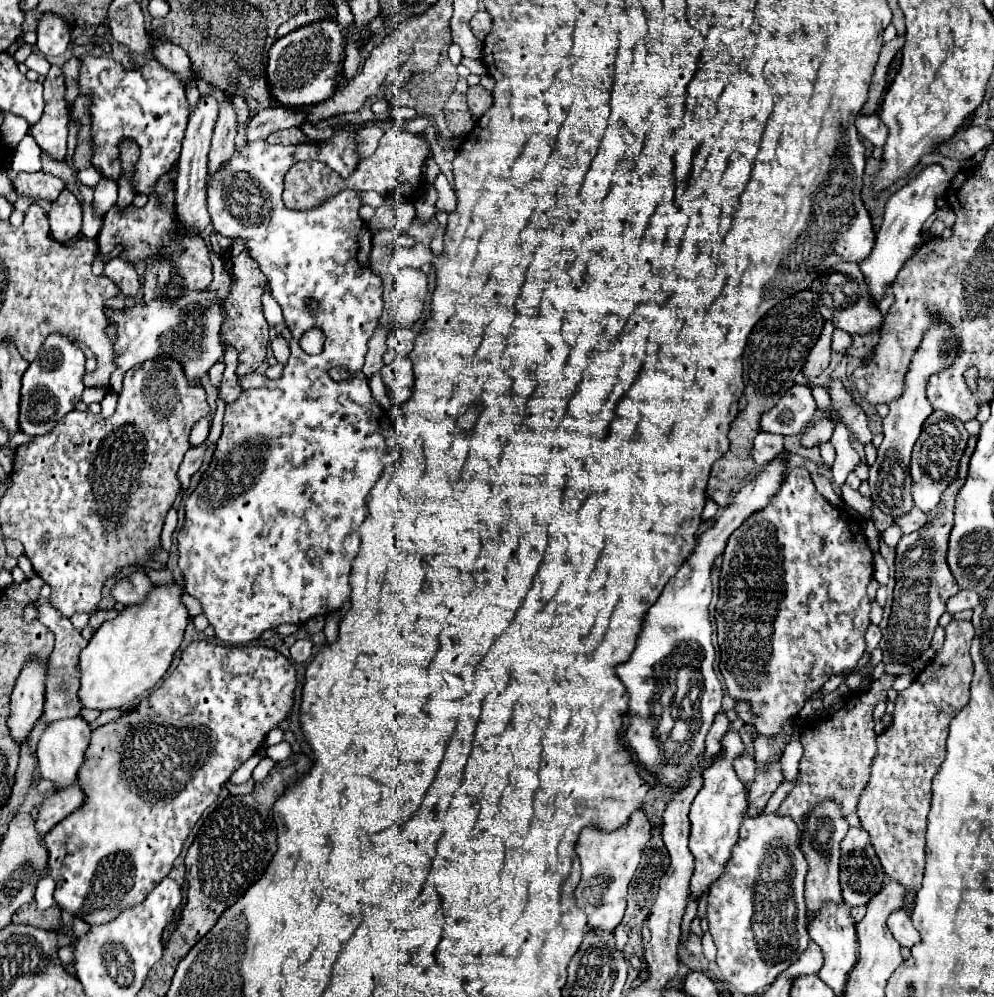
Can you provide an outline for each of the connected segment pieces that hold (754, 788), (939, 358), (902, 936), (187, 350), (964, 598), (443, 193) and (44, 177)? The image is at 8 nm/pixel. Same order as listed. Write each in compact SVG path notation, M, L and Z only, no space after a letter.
M778 754L774 764L756 764L756 778L748 786L748 812L746 812L748 816L760 816L770 796L776 792L776 788L784 780L780 758L782 754Z
M934 320L930 324L930 328L926 328L924 338L918 346L918 350L914 352L914 358L908 366L906 372L906 382L904 382L904 392L898 400L890 402L890 412L888 416L882 420L882 428L884 428L884 440L878 448L878 458L874 462L874 466L870 468L870 490L872 490L872 500L874 504L884 512L890 514L892 518L898 518L900 514L908 514L914 506L912 500L912 476L910 476L910 454L912 448L922 432L922 424L924 420L932 414L932 406L926 398L926 384L928 378L932 374L936 374L938 370L944 370L948 366L946 356L950 356L950 352L946 352L946 344L942 344L942 340L946 340L946 336L950 336L950 332L954 332L954 328L946 322L946 320Z
M898 910L898 912L890 914L888 928L894 934L894 938L900 942L900 946L912 948L914 944L920 942L920 934L918 934L918 930L914 928L910 916L904 910Z
M186 292L182 300L152 300L152 302L134 302L124 310L104 308L104 314L110 324L116 328L114 340L114 364L116 370L110 374L110 388L120 392L123 387L124 372L144 360L154 356L174 356L182 360L190 380L202 380L202 376L216 364L224 354L224 344L218 338L218 328L222 322L220 300L214 292Z
M960 590L956 596L948 600L948 612L956 614L968 608L974 608L978 604L978 594L974 590Z
M440 174L440 176L436 178L434 186L436 186L436 190L438 190L436 210L438 210L438 212L440 212L440 210L442 210L442 212L448 212L448 214L454 212L454 208L456 208L456 194L454 194L450 182L446 180L446 176Z
M40 170L40 172L32 172L32 174L20 172L14 182L14 188L18 194L24 194L28 198L54 202L58 198L58 194L66 188L66 184L60 178Z

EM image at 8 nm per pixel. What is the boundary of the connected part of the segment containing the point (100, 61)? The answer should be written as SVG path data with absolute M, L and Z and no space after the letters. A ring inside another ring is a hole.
M88 56L80 62L78 92L92 104L88 108L92 120L92 166L106 178L118 182L122 176L120 144L124 140L134 140L140 146L140 164L134 166L130 182L136 194L152 194L156 182L170 172L182 149L188 100L180 76L158 64L154 58L136 70L126 70L116 60Z

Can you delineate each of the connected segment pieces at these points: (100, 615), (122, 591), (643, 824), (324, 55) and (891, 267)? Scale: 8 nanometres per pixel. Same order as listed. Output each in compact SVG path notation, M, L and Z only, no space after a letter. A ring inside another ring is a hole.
M98 610L98 612L94 612L94 614L90 616L90 622L86 624L86 628L82 630L82 636L84 636L86 640L90 640L90 638L94 636L94 632L96 632L106 620L114 618L116 614L118 614L118 610Z
M136 570L132 576L116 580L116 584L112 588L112 596L116 602L130 606L130 604L138 604L138 602L146 600L150 588L152 588L152 582L144 574L144 570Z
M642 808L634 810L624 826L614 832L602 832L596 826L586 826L576 842L576 852L582 862L582 878L576 888L576 902L588 914L588 926L614 930L626 910L626 890L638 868L642 846L650 840L650 822Z
M320 20L280 38L270 48L266 66L266 82L270 88L270 96L274 98L274 102L288 108L326 102L336 90L338 70L342 68L344 56L344 40L338 38L336 20Z
M928 166L924 168L914 180L910 180L904 188L900 188L892 198L886 202L886 212L882 226L876 234L876 242L872 252L866 256L866 260L860 262L860 270L864 274L868 294L874 304L878 304L886 296L886 286L892 284L898 276L898 272L904 268L904 264L914 256L914 252L922 244L922 226L924 222L934 214L936 210L936 198L944 194L950 186L950 178L944 172L942 166Z

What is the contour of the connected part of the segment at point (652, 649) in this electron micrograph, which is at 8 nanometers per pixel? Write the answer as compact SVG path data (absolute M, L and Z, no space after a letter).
M786 454L776 456L752 482L746 482L738 494L732 498L732 504L722 510L722 514L716 518L714 526L710 526L702 538L698 540L692 556L682 564L678 574L670 578L664 592L656 600L656 604L648 610L644 628L638 636L638 644L634 654L628 662L620 664L616 674L624 682L628 694L630 694L630 708L628 710L646 710L640 714L630 714L630 726L624 734L624 742L632 748L636 760L648 768L656 778L660 778L664 784L674 784L680 774L690 772L698 758L704 752L704 738L714 722L714 716L720 712L720 700L724 696L724 688L720 686L716 674L714 674L714 646L712 646L712 628L710 628L710 616L708 616L708 604L712 596L712 582L710 582L710 570L714 564L714 558L720 556L726 548L726 542L734 530L738 530L752 514L764 510L774 494L778 494L788 468L784 468Z

